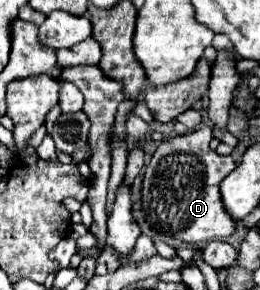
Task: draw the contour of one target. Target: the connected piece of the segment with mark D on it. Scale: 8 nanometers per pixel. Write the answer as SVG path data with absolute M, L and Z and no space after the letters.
M202 125L186 135L166 139L152 155L152 161L148 163L142 177L140 205L146 223L154 231L196 245L214 239L226 239L234 233L236 223L226 213L220 199L220 181L236 169L236 163L230 155L216 155L208 145L210 141L212 127Z

